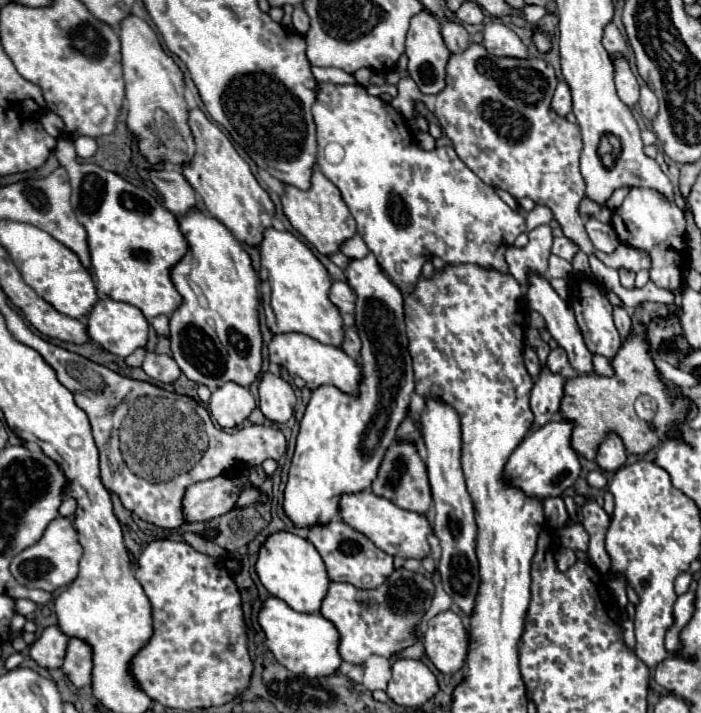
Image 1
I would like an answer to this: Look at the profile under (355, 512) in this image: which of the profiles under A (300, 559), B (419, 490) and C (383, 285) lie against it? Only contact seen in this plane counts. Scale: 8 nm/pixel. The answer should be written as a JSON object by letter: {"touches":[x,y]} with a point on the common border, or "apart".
{"A":"apart","B":{"touches":[394,503]},"C":{"touches":[349,493]}}

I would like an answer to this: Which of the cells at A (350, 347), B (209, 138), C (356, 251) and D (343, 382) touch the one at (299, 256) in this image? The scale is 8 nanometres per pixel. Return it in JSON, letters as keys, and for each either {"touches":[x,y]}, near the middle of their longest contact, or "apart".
{"A":{"touches":[344,337]},"B":{"touches":[263,235]},"C":"apart","D":{"touches":[310,337]}}

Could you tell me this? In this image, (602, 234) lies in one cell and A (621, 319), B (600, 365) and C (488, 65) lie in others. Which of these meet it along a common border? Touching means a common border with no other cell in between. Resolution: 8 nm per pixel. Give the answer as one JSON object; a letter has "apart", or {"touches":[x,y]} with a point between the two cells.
{"A":"apart","B":"apart","C":{"touches":[592,242]}}

